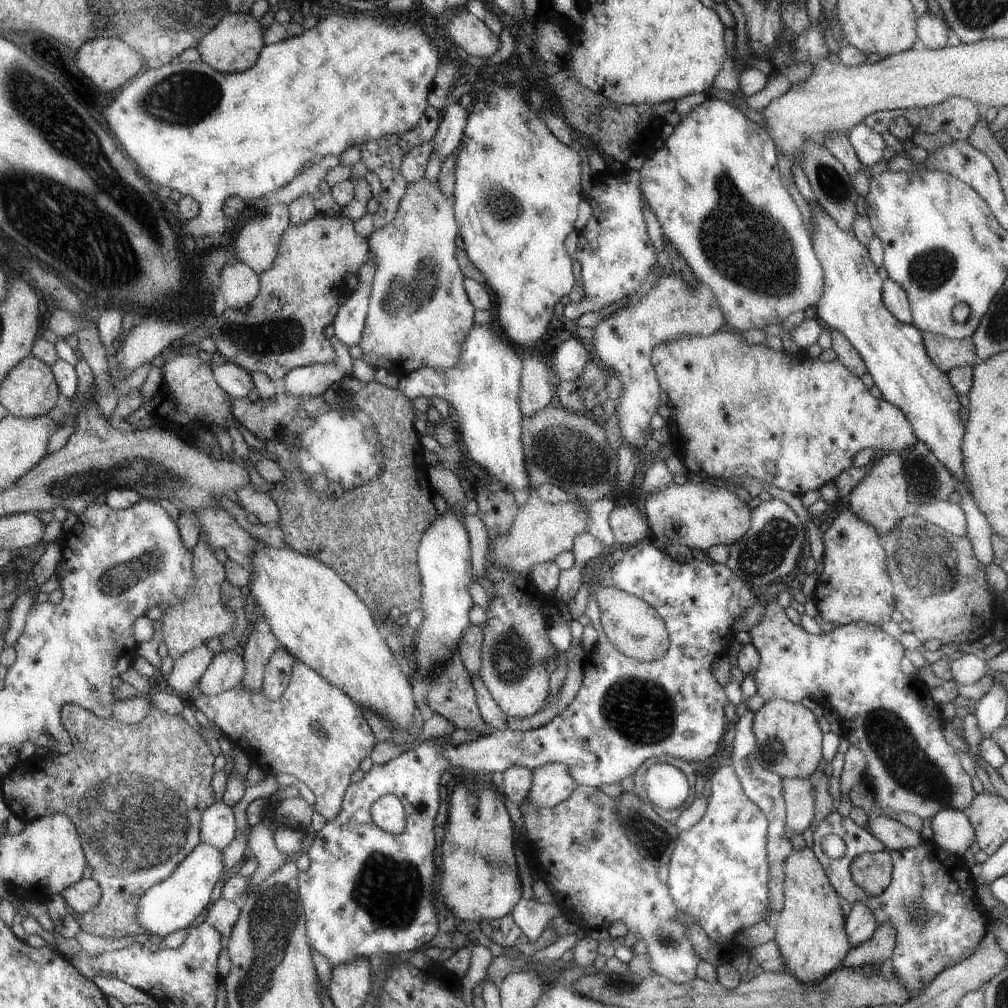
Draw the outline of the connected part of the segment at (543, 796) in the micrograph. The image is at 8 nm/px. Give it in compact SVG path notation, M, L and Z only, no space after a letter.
M561 763L546 764L531 774L532 785L527 802L538 809L557 806L573 795L578 786L569 769Z

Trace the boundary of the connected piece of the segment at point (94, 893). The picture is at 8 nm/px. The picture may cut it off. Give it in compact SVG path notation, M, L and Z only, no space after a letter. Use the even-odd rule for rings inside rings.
M94 878L84 879L82 882L74 884L72 888L68 888L63 897L69 902L73 910L78 912L80 916L84 916L84 914L92 912L98 904L102 904L104 890L102 890L98 880Z

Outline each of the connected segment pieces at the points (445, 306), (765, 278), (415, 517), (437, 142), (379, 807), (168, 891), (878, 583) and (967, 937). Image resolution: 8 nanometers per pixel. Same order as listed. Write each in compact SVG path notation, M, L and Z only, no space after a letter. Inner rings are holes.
M424 177L413 184L408 183L394 219L367 238L373 249L375 276L365 328L358 345L363 348L363 360L376 370L384 368L400 377L423 367L450 369L460 359L461 345L472 327L476 310L465 288L465 274L460 272L462 268L456 262L456 236L461 228L455 216L455 200L441 189L438 181L432 184Z
M708 96L705 102L696 106L683 120L674 127L674 133L665 140L664 146L658 148L657 152L646 157L644 165L639 169L639 188L646 207L656 215L660 223L662 234L675 248L676 251L687 261L692 268L697 280L708 286L716 296L721 309L724 310L726 327L740 334L751 329L762 329L763 327L776 324L781 325L783 321L796 312L814 310L821 296L824 295L825 278L820 258L813 248L812 236L808 230L808 223L800 206L796 204L792 194L782 184L776 148L773 138L763 126L758 126L750 118L746 118L742 112L729 102Z
M352 375L335 383L322 395L314 398L285 392L272 396L271 400L259 398L256 402L250 402L248 397L231 398L231 404L233 417L253 433L258 440L264 442L265 455L286 472L286 476L274 486L271 492L277 508L280 510L278 521L272 525L284 533L284 543L293 550L316 557L318 561L322 561L329 568L337 571L362 596L365 604L372 610L373 616L377 617L378 625L385 622L385 617L389 615L392 608L398 608L402 618L414 610L420 609L424 586L421 584L420 562L418 562L417 556L420 554L421 540L433 525L434 520L438 519L438 512L442 512L442 508L438 508L438 490L430 481L430 460L426 460L426 448L422 447L422 432L418 432L418 428L414 427L414 424L418 424L418 420L421 418L419 411L414 408L414 399L409 399L399 389L387 388L376 381L365 384Z
M459 101L448 106L445 112L432 139L433 150L438 151L442 161L462 143L469 118L468 110Z
M392 794L383 795L371 805L372 821L381 830L391 834L401 834L404 831L405 811L402 802Z
M201 842L197 845L198 848L186 856L186 864L182 864L182 868L177 868L168 878L148 888L138 900L138 920L146 932L155 935L157 941L171 932L187 928L210 904L210 898L215 892L214 886L226 872L222 850Z
M849 508L840 512L838 518L830 524L830 528L822 536L825 554L823 557L824 570L819 575L812 601L816 604L822 621L836 626L843 626L855 621L878 625L890 620L890 614L896 607L896 593L894 593L892 578L886 563L885 550L880 546L878 532L872 525L862 521Z
M837 812L815 824L813 833L815 844L811 850L824 866L838 895L852 906L855 903L866 905L876 916L878 925L891 923L897 931L891 959L898 979L911 992L911 997L921 993L943 971L970 957L988 933L986 923L990 914L977 897L977 886L964 857L940 849L932 844L932 839L924 839L919 846L910 849L892 851L892 883L879 896L871 896L853 882L851 865L863 853L883 851L883 843L870 831L857 826L849 816ZM828 834L836 834L846 844L846 853L841 858L832 859L824 854L822 840ZM913 907L918 907L917 912L921 913L917 919L911 919Z

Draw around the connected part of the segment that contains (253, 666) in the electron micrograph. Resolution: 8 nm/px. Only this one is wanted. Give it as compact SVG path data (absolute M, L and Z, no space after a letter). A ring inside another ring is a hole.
M264 616L258 617L250 641L244 651L241 651L245 676L240 686L249 692L259 692L264 686L265 669L269 665L269 660L280 648L281 642L273 634L268 620Z

